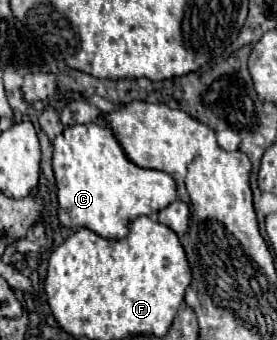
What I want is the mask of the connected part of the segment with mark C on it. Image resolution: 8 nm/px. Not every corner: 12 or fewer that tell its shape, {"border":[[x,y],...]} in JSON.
{"border":[[107,125],[53,145],[59,221],[121,239],[177,199]]}

